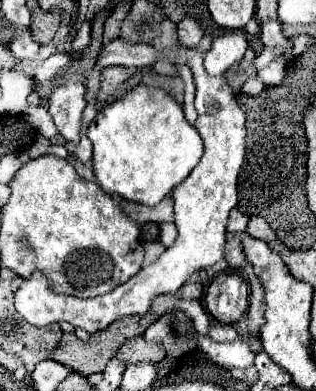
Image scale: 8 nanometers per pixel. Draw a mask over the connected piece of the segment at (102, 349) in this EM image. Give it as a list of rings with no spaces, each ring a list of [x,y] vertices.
[[[196,283],[196,285],[192,285],[192,287],[188,287],[188,285],[182,287],[182,289],[178,291],[178,295],[162,295],[162,297],[154,299],[152,309],[148,311],[148,315],[142,315],[142,317],[140,317],[140,315],[134,315],[134,317],[128,315],[128,317],[124,317],[124,319],[118,319],[118,321],[114,321],[110,327],[106,327],[104,331],[92,333],[88,341],[80,341],[74,333],[64,333],[62,339],[60,339],[60,343],[58,343],[58,347],[50,353],[50,359],[52,359],[52,361],[58,361],[58,363],[70,367],[72,371],[82,373],[82,375],[102,373],[104,367],[106,367],[106,363],[118,353],[118,349],[120,349],[128,339],[132,339],[132,337],[136,337],[136,335],[142,335],[142,333],[148,329],[148,325],[152,325],[162,313],[170,311],[172,305],[174,305],[174,301],[178,301],[180,297],[196,297],[196,299],[200,299],[200,297],[202,297],[202,289],[204,289],[202,283]]]

